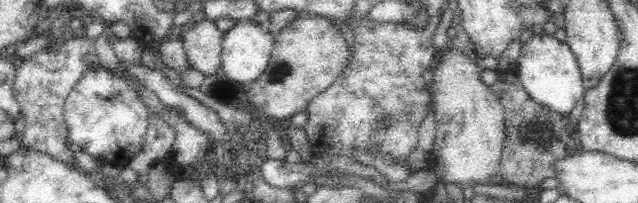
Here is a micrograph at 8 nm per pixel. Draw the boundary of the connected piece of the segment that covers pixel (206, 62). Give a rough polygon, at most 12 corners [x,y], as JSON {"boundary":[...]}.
{"boundary":[[204,19],[178,38],[191,67],[207,76],[220,67],[221,37]]}

